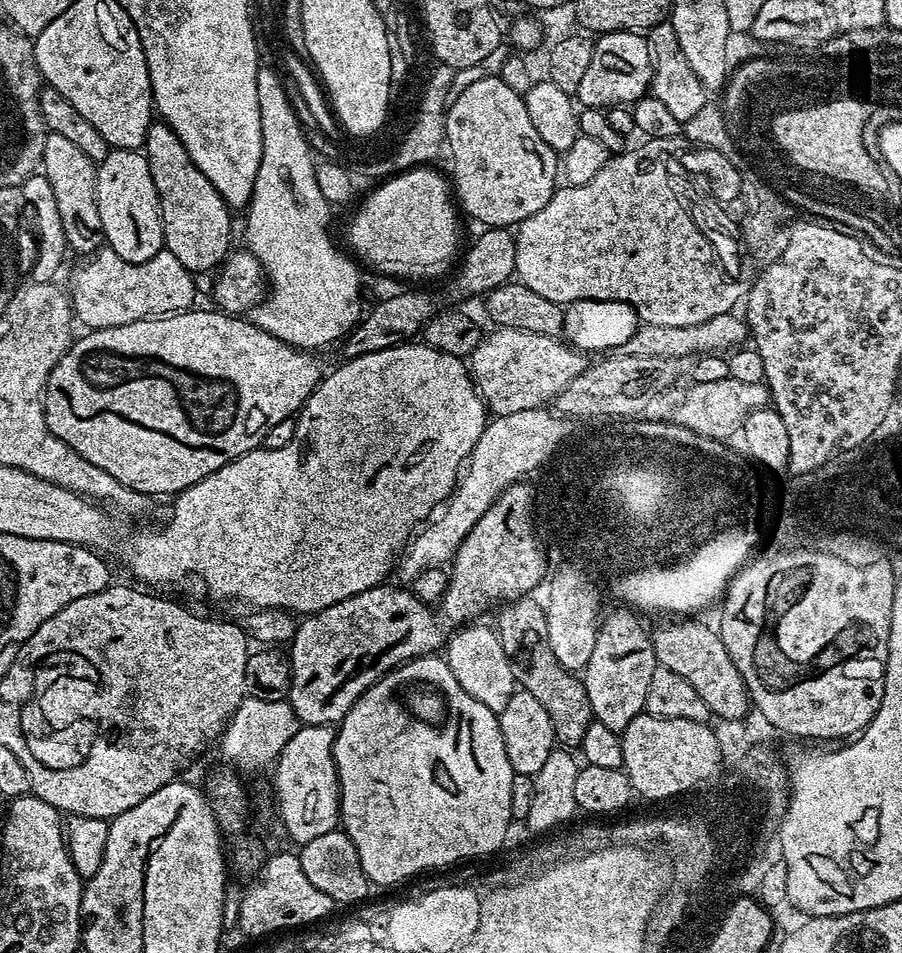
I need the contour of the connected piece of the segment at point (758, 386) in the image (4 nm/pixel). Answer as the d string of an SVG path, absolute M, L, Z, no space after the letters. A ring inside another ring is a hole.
M732 377L714 382L691 383L680 402L680 414L676 421L680 425L694 430L699 436L712 437L718 442L724 441L744 425L745 418L759 408L765 407L770 400L770 393L763 381L744 383Z

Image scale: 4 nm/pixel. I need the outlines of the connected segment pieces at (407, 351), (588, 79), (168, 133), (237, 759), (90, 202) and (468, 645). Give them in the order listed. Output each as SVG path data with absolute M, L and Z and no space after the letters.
M423 342L399 344L386 350L354 356L345 361L341 368L334 369L329 376L327 373L317 384L295 417L296 436L286 446L278 450L261 446L244 456L239 456L237 460L230 461L214 474L202 478L202 482L190 486L175 497L176 505L172 508L172 517L165 522L164 528L158 529L157 532L132 532L125 538L124 564L141 580L141 585L176 584L187 576L197 576L204 583L205 590L216 600L241 600L244 604L252 604L248 606L256 610L283 608L285 612L293 614L311 614L326 610L354 594L379 588L387 581L384 579L387 578L388 571L391 568L393 571L398 557L405 551L417 529L456 491L462 469L467 465L468 456L474 450L474 446L478 446L478 440L482 438L484 425L488 423L490 413L479 390L476 389L476 381L472 378L469 365L461 357L446 354Z
M639 31L606 32L594 40L594 58L578 82L575 99L586 108L614 108L616 105L631 106L642 97L649 95L652 87L652 49Z
M154 122L144 140L142 151L148 158L150 178L154 178L154 186L160 199L160 217L162 218L166 251L174 254L174 258L178 258L178 262L182 262L182 266L186 266L193 274L208 272L212 267L215 269L217 266L223 265L230 252L228 243L232 240L233 213L222 198L222 194L218 194L218 190L214 190L210 178L206 178L206 174L202 174L202 170L198 170L198 166L194 166L186 146L182 146L178 134L174 134L174 130L169 124Z
M248 696L225 726L224 735L218 741L218 749L224 755L225 762L233 764L228 766L237 773L256 772L263 764L271 765L286 746L286 742L290 742L290 738L294 738L301 727L287 699L259 700Z
M48 133L42 174L50 182L50 190L54 190L54 198L58 202L58 218L62 218L62 230L69 249L73 253L76 251L80 258L99 252L105 243L102 218L98 214L96 201L97 167L97 161L86 158L86 154L82 154L74 142L62 138L62 134Z
M473 622L451 633L446 645L446 659L454 678L458 678L458 686L482 702L486 710L499 713L506 710L512 695L518 691L511 660L504 651L500 636L495 627L487 628L484 622Z

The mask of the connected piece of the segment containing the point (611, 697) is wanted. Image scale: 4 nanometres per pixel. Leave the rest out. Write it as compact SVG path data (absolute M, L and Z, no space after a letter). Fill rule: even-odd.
M628 606L613 608L613 612L609 616L607 613L598 625L594 650L590 653L590 662L582 673L582 681L594 719L602 722L602 726L610 726L610 730L621 733L626 730L626 726L630 726L630 722L634 722L636 716L644 712L646 690L650 690L650 678L654 678L654 670L658 665L649 629L644 629L643 622L639 620L641 617Z

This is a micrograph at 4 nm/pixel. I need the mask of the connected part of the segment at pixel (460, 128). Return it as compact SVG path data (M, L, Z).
M499 76L482 78L482 82L466 86L466 90L449 103L444 138L447 151L452 151L450 180L454 185L455 199L459 207L463 211L465 208L480 226L506 229L519 226L526 218L538 214L538 210L550 202L557 190L558 154L550 150L550 146L542 142L538 130L534 130L530 114L526 114L524 97L510 90L510 86L506 86Z

